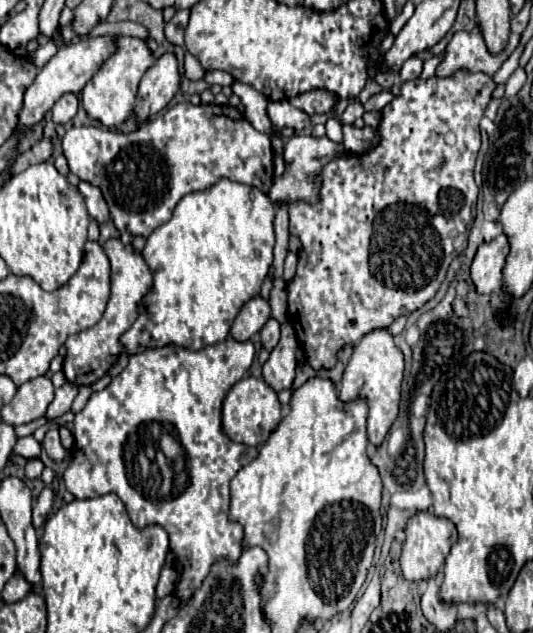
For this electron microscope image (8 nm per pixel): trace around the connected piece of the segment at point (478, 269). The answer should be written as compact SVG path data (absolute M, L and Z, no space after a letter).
M499 234L491 242L483 242L471 264L471 278L477 292L491 294L503 286L503 268L509 252L505 234Z

